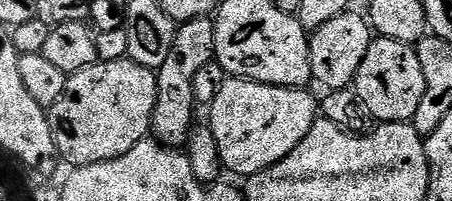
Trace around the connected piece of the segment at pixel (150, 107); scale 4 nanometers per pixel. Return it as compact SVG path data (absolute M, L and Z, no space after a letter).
M119 57L115 61L101 59L87 65L87 69L79 69L66 78L63 97L59 97L59 101L55 101L55 105L47 111L58 156L62 160L66 159L73 167L86 167L123 157L150 134L156 100L156 70L139 65L131 58Z

